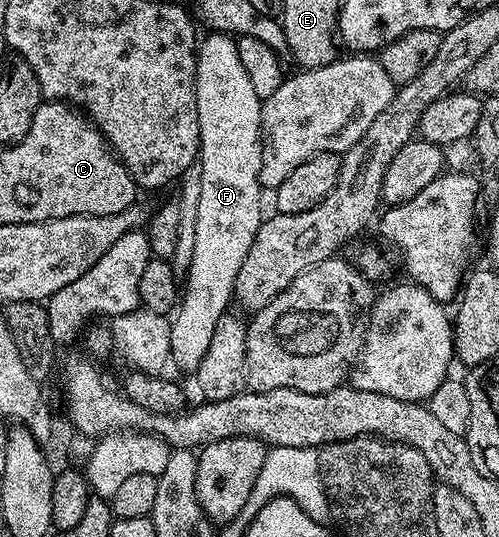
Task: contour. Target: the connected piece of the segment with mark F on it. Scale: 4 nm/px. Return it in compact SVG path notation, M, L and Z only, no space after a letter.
M213 31L208 35L210 37L206 41L204 38L197 46L197 114L201 136L199 154L201 182L199 207L195 210L195 251L189 272L183 279L183 292L172 314L170 327L169 360L189 375L196 374L203 355L207 355L211 335L215 335L215 327L219 327L219 319L230 308L229 301L234 300L233 288L236 276L247 258L263 220L261 213L263 186L259 179L263 98L255 95L255 91L251 88L251 79L248 78L247 71L243 71L236 40L229 33Z

